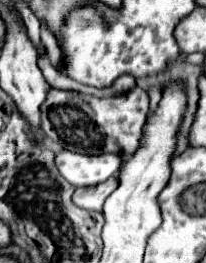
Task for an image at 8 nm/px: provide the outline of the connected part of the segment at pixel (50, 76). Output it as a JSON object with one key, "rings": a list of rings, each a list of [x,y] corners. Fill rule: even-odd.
{"rings":[[[45,53],[43,57],[39,57],[39,67],[43,69],[43,77],[45,77],[45,81],[47,81],[51,87],[65,89],[65,91],[77,91],[77,93],[85,93],[85,95],[95,95],[95,97],[105,97],[103,89],[93,89],[93,87],[87,87],[87,85],[81,85],[81,83],[73,81],[73,79],[67,77],[67,75],[59,75],[59,73],[49,65],[47,53]]]}

